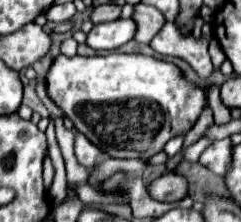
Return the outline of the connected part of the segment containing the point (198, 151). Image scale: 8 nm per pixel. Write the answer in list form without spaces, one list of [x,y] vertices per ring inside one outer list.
[[[202,138],[197,142],[197,144],[193,144],[191,148],[187,148],[185,150],[185,156],[189,156],[189,160],[191,162],[197,162],[199,160],[199,156],[203,154],[203,151],[213,143],[213,140],[210,138]]]

